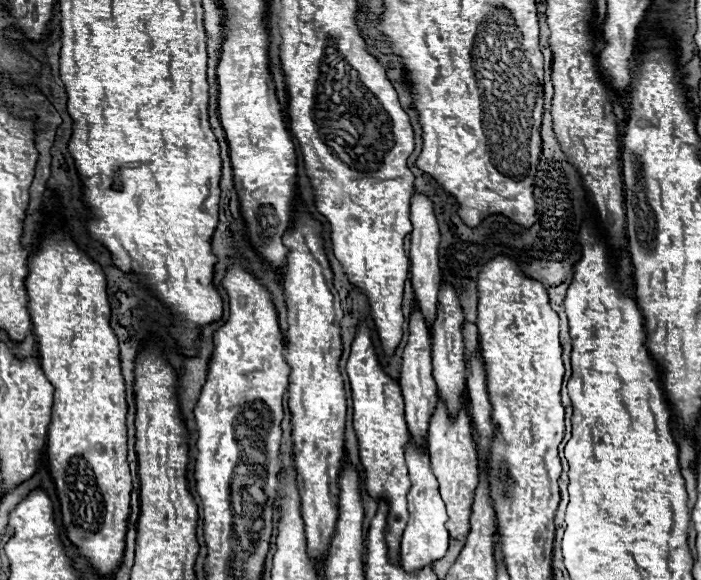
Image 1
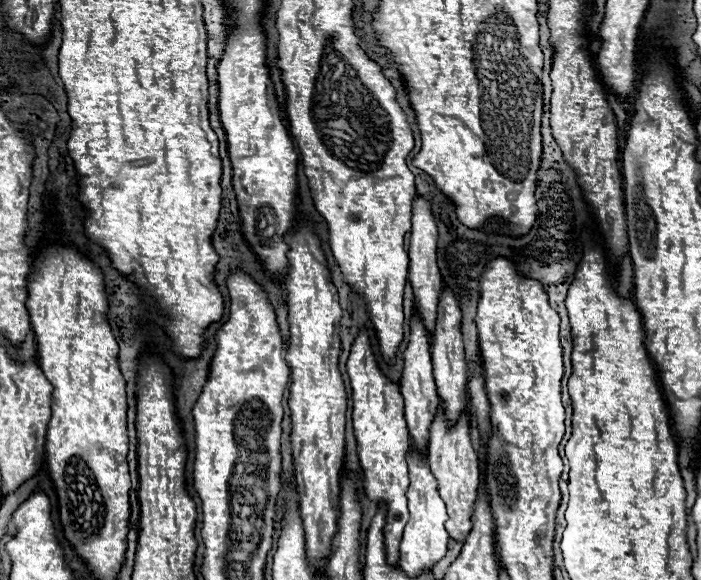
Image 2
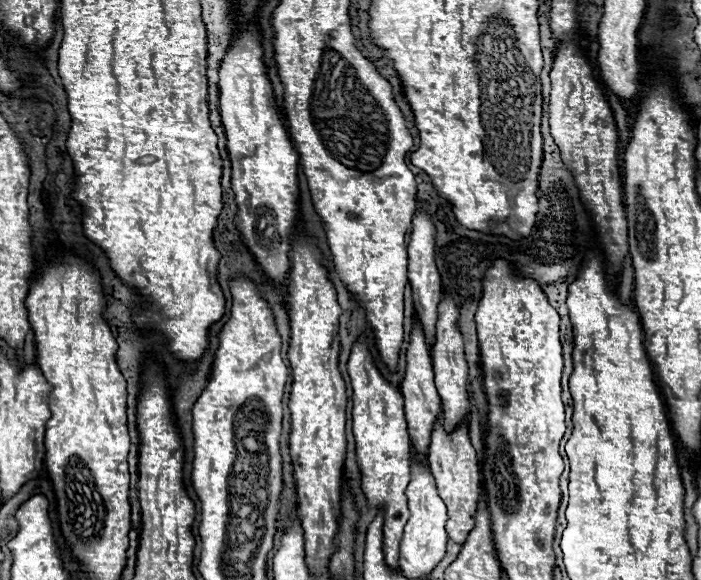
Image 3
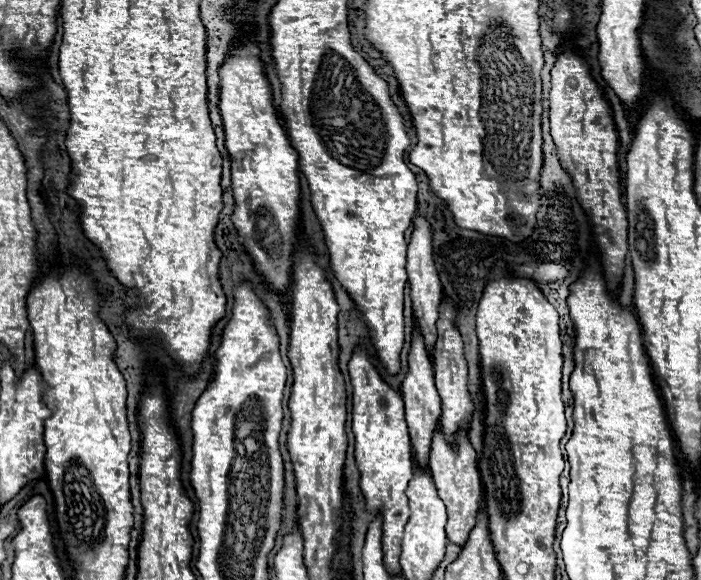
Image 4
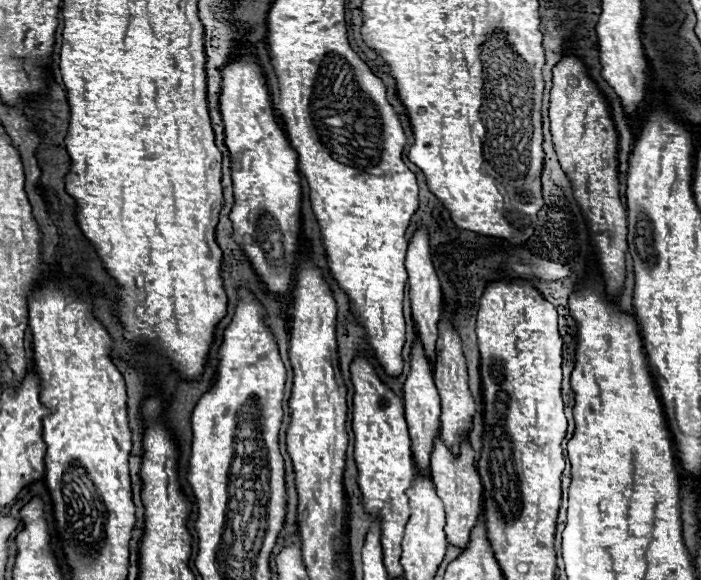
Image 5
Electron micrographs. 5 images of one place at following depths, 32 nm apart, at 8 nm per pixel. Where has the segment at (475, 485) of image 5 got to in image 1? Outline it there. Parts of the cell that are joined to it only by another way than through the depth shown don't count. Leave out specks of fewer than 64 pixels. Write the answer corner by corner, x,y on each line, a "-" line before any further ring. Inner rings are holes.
442,400
438,402
436,412
430,420
430,430
428,430
428,454
430,454
434,476
440,482
442,500
446,502
446,508
448,508
446,528
450,532
450,538
464,540
470,532
474,490
478,486
478,456
472,442
472,422
470,422
470,414
466,406
460,410
458,418
450,418
446,414
444,402

